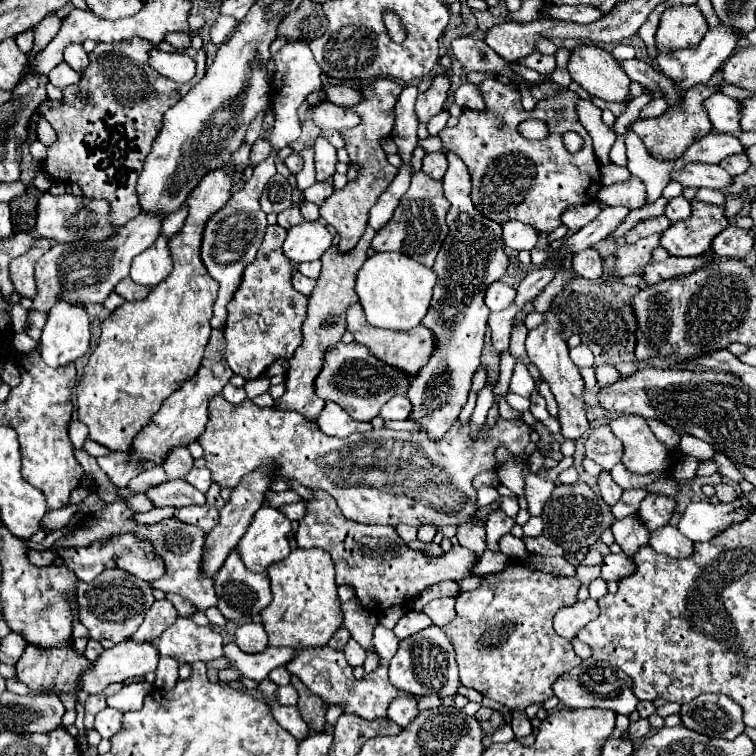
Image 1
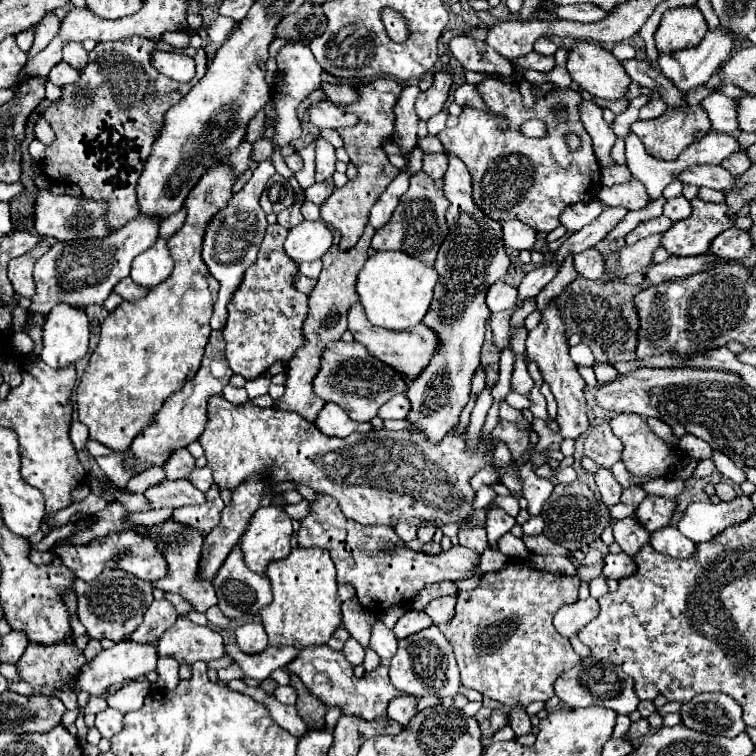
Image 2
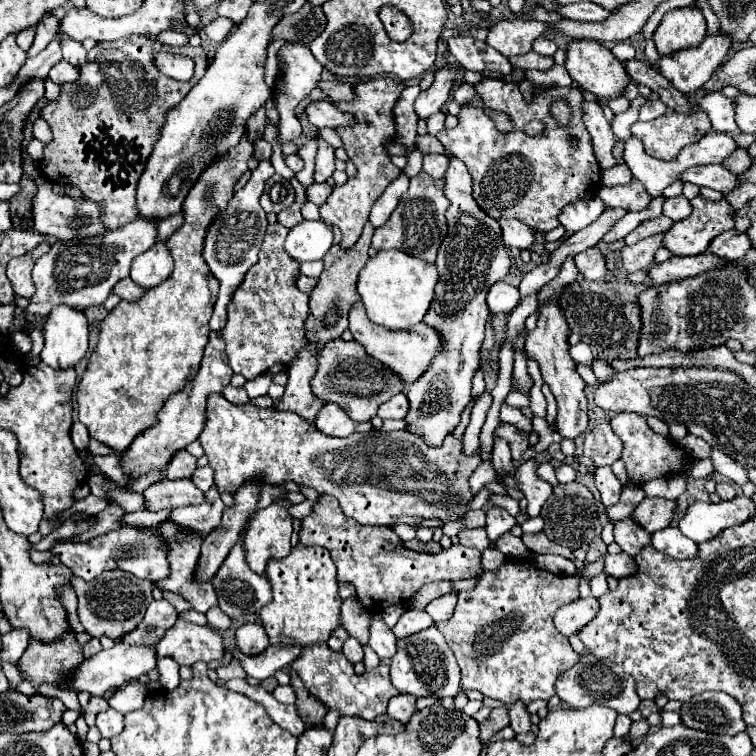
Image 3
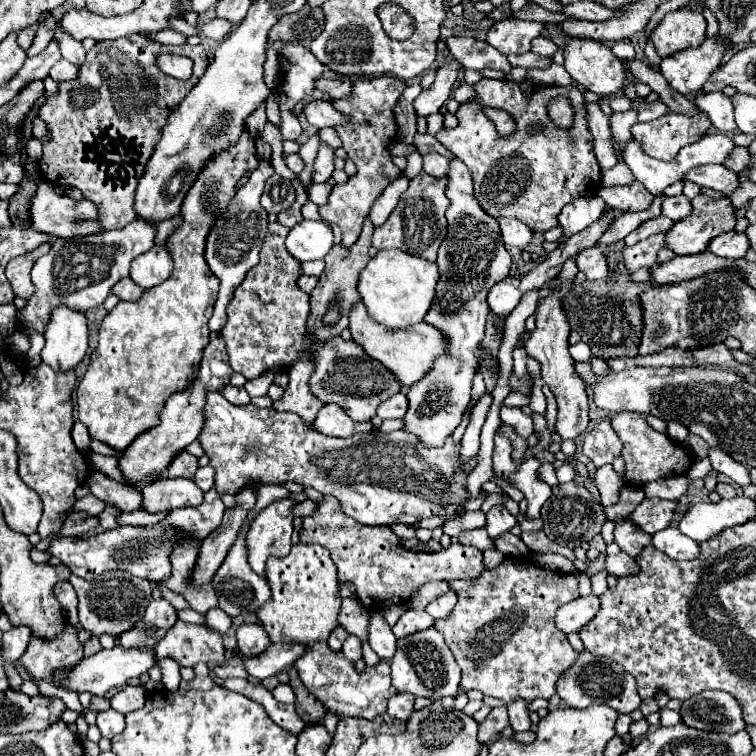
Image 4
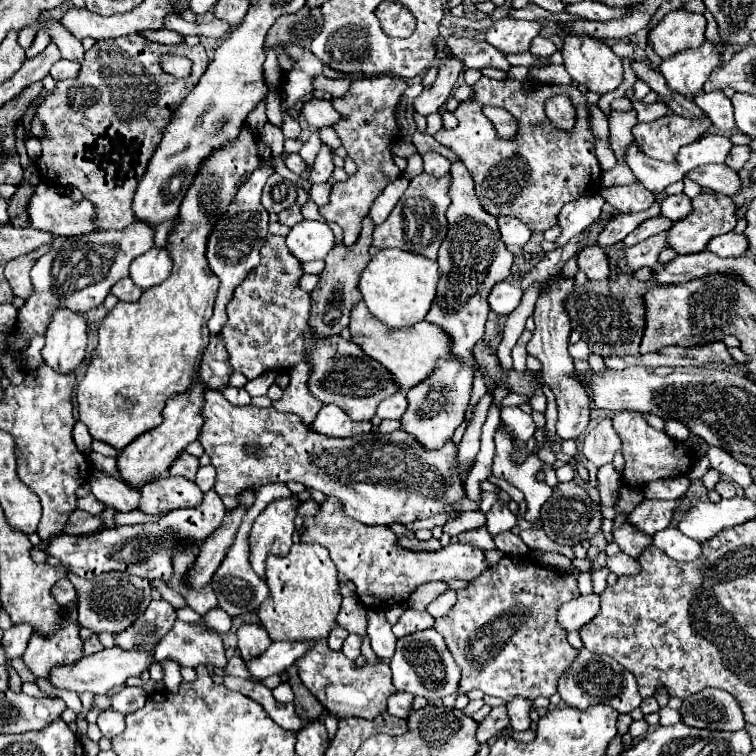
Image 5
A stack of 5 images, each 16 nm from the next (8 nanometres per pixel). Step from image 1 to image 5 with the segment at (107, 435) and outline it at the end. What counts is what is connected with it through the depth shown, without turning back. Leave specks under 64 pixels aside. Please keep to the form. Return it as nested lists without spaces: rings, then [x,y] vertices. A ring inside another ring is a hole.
[[[244,124],[240,138],[230,140],[226,146],[212,152],[212,156],[208,156],[204,164],[200,164],[200,172],[196,172],[194,182],[180,204],[180,220],[168,236],[168,254],[174,262],[172,274],[162,284],[144,290],[138,302],[118,302],[102,320],[98,328],[98,348],[92,352],[86,376],[78,386],[78,416],[88,426],[92,438],[102,440],[116,450],[126,448],[134,438],[156,428],[162,422],[162,408],[168,398],[184,394],[192,388],[192,384],[196,384],[200,360],[210,336],[206,322],[212,316],[212,306],[220,284],[218,276],[208,268],[208,236],[216,220],[220,220],[220,216],[228,212],[228,206],[236,196],[242,178],[248,178],[260,166],[256,142],[258,138],[252,134],[248,124]]]

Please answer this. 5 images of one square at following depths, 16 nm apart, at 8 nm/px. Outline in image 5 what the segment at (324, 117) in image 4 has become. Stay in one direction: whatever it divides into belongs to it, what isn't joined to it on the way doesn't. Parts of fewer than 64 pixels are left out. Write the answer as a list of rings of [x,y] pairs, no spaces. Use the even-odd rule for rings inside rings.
[[[318,98],[306,100],[300,108],[300,114],[312,128],[332,126],[336,120],[340,120],[340,114],[334,110],[330,100],[318,100]]]

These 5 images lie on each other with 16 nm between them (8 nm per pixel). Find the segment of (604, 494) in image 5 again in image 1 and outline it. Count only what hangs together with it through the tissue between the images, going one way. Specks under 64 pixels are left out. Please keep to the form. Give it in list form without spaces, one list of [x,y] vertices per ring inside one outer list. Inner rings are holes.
[[[608,472],[598,474],[598,476],[596,476],[596,484],[598,484],[598,488],[600,488],[602,500],[604,500],[608,506],[612,506],[612,504],[616,504],[616,502],[620,500],[622,488],[612,480],[612,476],[610,476]]]

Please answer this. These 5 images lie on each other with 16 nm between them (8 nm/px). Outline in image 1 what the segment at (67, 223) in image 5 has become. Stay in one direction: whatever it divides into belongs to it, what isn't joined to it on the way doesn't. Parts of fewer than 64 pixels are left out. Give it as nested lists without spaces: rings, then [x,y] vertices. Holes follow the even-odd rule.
[[[40,192],[36,204],[36,230],[42,238],[52,238],[56,242],[74,242],[74,240],[104,240],[114,234],[114,228],[108,224],[108,202],[90,200],[84,196],[54,196],[50,192]]]

